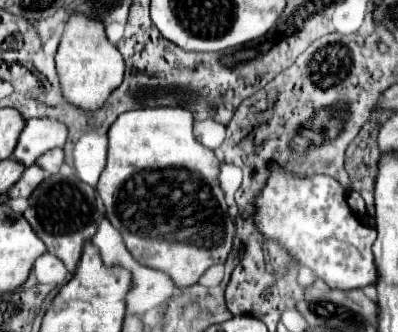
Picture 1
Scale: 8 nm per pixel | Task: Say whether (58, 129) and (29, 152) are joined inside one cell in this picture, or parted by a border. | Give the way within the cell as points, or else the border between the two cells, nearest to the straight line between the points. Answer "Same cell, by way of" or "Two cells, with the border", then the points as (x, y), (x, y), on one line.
Same cell, by way of (43, 141)

